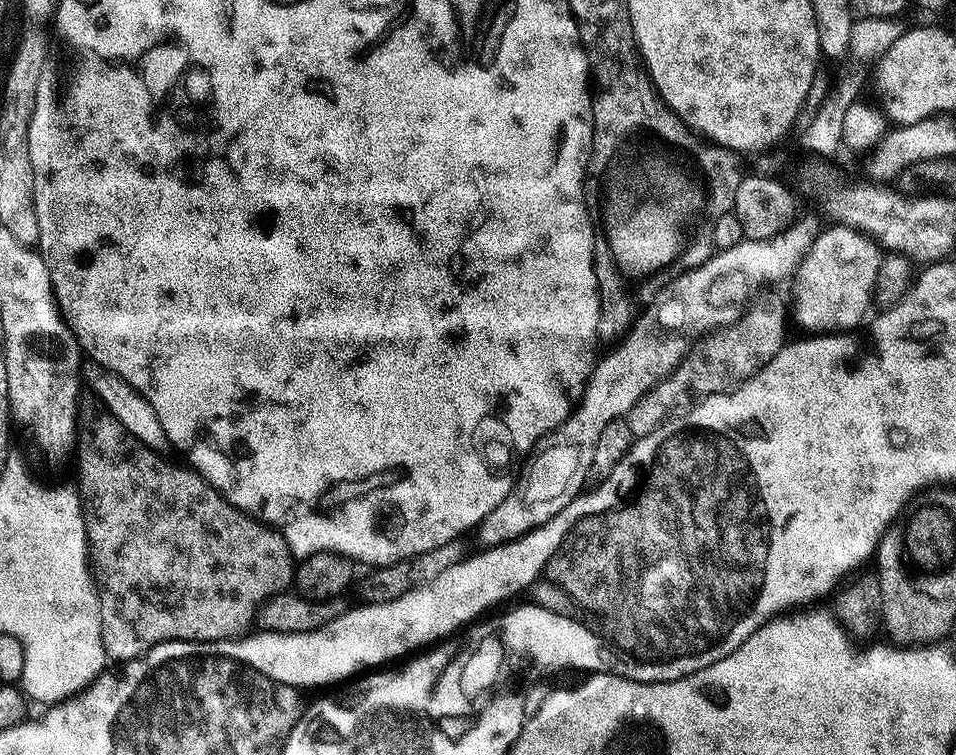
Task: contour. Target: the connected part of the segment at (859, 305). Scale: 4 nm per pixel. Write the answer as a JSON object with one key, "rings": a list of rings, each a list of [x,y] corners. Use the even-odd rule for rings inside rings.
{"rings":[[[831,227],[824,233],[821,231],[812,241],[791,281],[790,316],[808,334],[848,334],[853,331],[851,328],[858,327],[868,312],[868,302],[870,304],[873,299],[876,278],[882,270],[882,252],[875,243],[869,242],[854,228]]]}

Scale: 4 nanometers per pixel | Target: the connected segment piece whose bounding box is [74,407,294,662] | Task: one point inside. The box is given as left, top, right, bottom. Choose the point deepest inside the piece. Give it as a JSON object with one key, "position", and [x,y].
{"position":[172,559]}

